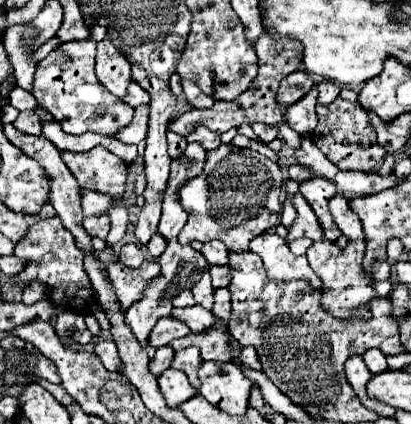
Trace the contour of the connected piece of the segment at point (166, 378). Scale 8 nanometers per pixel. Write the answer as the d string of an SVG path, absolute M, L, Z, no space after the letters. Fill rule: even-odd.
M171 367L159 375L159 389L169 407L179 407L181 401L191 399L197 393L197 389L193 389L187 381L187 375Z

